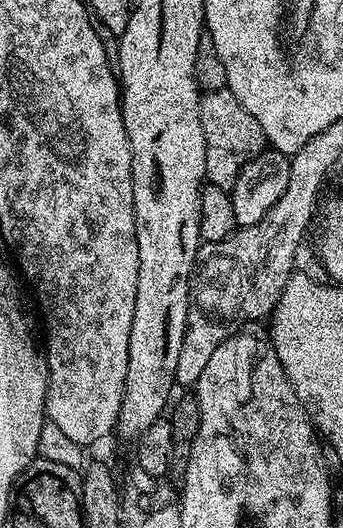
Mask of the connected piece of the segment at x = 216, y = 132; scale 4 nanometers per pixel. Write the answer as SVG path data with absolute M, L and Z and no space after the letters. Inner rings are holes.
M209 91L200 97L200 120L202 133L206 137L206 179L207 182L225 189L235 183L240 170L253 157L265 150L266 140L262 125L242 109L242 105L232 96L232 92Z

